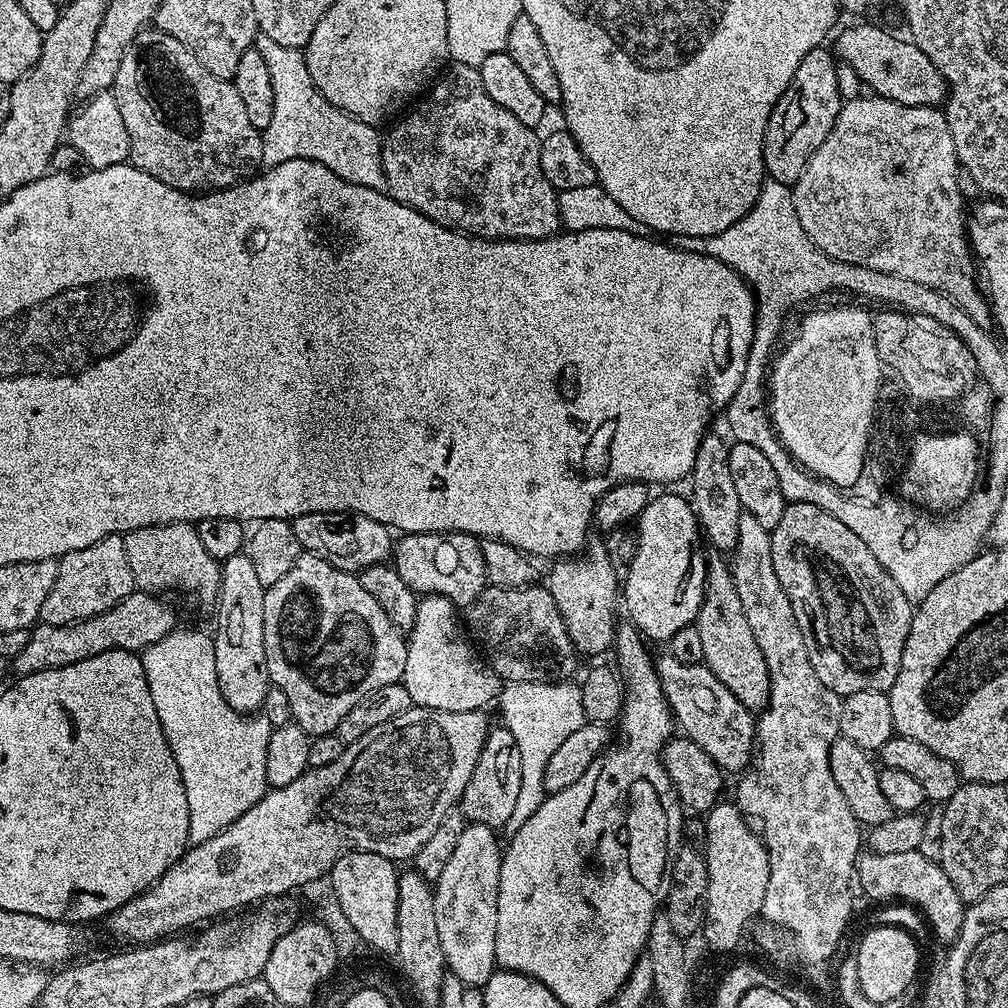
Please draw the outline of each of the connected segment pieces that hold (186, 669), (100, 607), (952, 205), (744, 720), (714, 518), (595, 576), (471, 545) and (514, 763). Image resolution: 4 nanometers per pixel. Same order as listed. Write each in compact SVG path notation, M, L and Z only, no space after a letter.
M177 630L166 634L166 638L144 649L140 661L146 670L154 710L158 710L158 722L162 722L162 734L166 734L166 742L174 754L174 762L178 762L186 786L186 806L190 810L188 839L192 844L201 844L226 830L230 822L242 818L242 814L246 814L246 810L253 808L269 791L266 742L270 742L273 728L263 714L235 712L230 702L222 698L218 670L214 670L214 642L209 633Z
M123 535L107 536L94 542L94 546L74 550L59 557L58 563L60 569L58 578L54 578L54 590L46 594L46 602L42 602L40 611L40 620L45 624L62 626L94 618L122 602L134 590Z
M875 94L863 95L857 100L845 99L843 101L834 130L830 130L826 142L822 142L822 146L818 146L818 150L814 150L806 170L796 179L792 188L792 197L798 214L798 222L804 227L809 238L830 258L854 266L866 266L870 270L878 270L882 274L910 278L910 282L922 282L922 286L930 286L954 301L963 312L970 314L970 318L974 318L974 322L978 322L978 326L988 328L990 301L978 279L978 268L974 263L974 253L968 239L966 216L964 220L966 200L958 190L958 178L956 177L958 161L954 150L954 138L950 138L950 126L946 122L943 111L939 107L902 106L902 102L890 102Z
M669 654L663 656L655 661L656 673L679 731L681 728L687 739L698 742L725 773L743 773L754 760L757 721L753 713L714 678L704 663L686 665Z
M705 434L698 446L698 454L694 458L694 466L690 483L692 496L690 503L696 512L696 521L700 524L700 531L707 543L712 544L717 553L735 553L738 546L738 518L744 508L738 502L738 489L734 486L734 478L730 475L730 444L720 436Z
M592 542L571 558L560 558L548 572L546 587L565 622L570 642L581 657L600 656L613 647L618 619L618 577L603 542Z
M410 532L399 539L394 544L394 567L410 590L424 596L445 596L457 606L471 606L484 592L488 574L477 537L468 532Z
M503 726L493 727L482 746L482 754L474 766L474 774L470 774L470 782L466 782L466 790L460 795L459 811L465 821L481 824L493 830L503 829L510 822L510 814L514 814L514 806L518 802L518 790L522 787L522 754L518 754L518 742L510 729Z

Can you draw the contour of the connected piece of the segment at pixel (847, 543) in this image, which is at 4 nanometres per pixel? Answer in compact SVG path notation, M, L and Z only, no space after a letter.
M792 500L785 503L778 526L770 529L772 541L770 554L774 554L774 574L794 606L794 618L798 618L798 630L806 638L806 650L810 654L810 666L818 674L822 686L843 698L862 690L887 692L898 678L902 666L902 650L912 625L913 601L902 594L902 586L894 582L892 575L870 554L870 549L854 530L838 522L834 514L826 514L822 506L810 502Z

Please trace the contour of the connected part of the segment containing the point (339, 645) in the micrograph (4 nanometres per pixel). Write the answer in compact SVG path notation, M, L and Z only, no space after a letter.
M301 554L298 562L294 562L290 574L286 574L286 578L282 578L282 582L274 582L274 586L270 586L265 591L264 637L266 638L266 670L271 687L282 690L282 694L286 694L286 699L290 701L293 721L304 732L307 732L309 737L335 733L340 727L342 718L346 718L346 714L350 714L350 710L354 710L354 706L358 706L358 702L362 702L362 698L366 698L366 694L378 690L378 686L401 683L403 672L406 670L409 641L406 639L405 633L400 632L394 626L394 622L390 622L390 618L386 618L386 610L382 610L382 606L378 606L378 602L374 602L372 595L366 594L366 590L362 590L359 575L343 572L341 568L336 568L323 556Z

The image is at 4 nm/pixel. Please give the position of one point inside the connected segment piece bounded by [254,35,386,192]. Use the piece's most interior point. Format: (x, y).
(305, 124)

